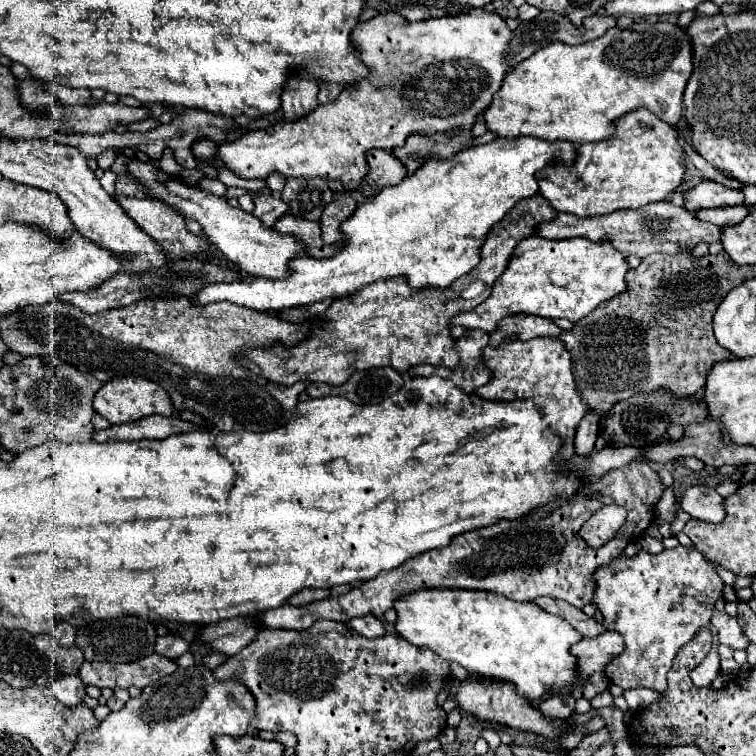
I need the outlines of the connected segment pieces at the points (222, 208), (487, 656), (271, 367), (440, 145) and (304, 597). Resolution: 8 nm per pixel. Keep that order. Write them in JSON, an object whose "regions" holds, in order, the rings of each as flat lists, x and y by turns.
{"regions":[[[138,158,130,160,128,162,128,174,132,178,140,180,140,184,144,184,152,192,152,196,156,196,158,200,164,200,164,202,176,206,184,214,184,218,198,220,204,234,212,242,212,246,222,256,226,256,230,262,240,266,240,270,246,274,266,276,266,278,288,276,288,272,290,272,288,260,306,254,304,244,300,244,300,240,296,240,296,236,280,234,274,228,264,228,256,216,242,212,240,208,230,208,224,198,218,198,206,190,186,186,178,178,166,176,160,168,156,168,150,162,146,164,146,162,140,162]],[[424,588,394,602,396,632,414,646,424,646,464,666,472,676,510,680,528,700,576,680,570,646,582,636,566,620,544,612,534,602,514,602,496,592]],[[540,194,530,200,522,200,488,234,488,240,482,246,482,260,478,268,456,280,452,288,412,292,404,280,380,280,376,284,368,284,368,288,362,288,352,296,344,296,344,300,334,300,326,310,324,328,312,324,312,336,308,340,296,344,292,350,284,348,282,344,276,344,276,348,272,346,268,350,250,350,250,354,240,356,240,364,254,374,284,386,292,386,300,380,338,386,344,384,356,370,372,366,390,366,400,374,418,364,456,368,460,356,454,348,456,340,450,334,450,320,456,314,482,304,490,296,494,282,508,266,516,244,522,238,532,236,536,232,536,224,544,224,554,218,554,208,550,208,548,200,540,198]],[[470,130,460,132,460,136,458,136,458,132,456,132,456,136,454,136,454,132,452,132,452,136,448,136,448,134,432,134,432,136,414,134,406,140,404,146,394,148,392,154,402,160,402,164,408,168,408,174,414,174,424,164,424,158,454,156,456,152,466,148,470,142,472,142]],[[306,588,302,592,296,592,296,596,290,596,288,598,288,604,292,604,292,606,304,606,304,604,312,604,316,600,324,600,328,596,330,596,328,590,316,590,316,588,310,588,308,590]]]}

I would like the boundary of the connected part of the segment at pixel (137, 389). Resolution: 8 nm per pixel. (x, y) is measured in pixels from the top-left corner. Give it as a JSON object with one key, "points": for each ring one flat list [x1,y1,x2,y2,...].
{"points":[[124,376,106,382,94,396,94,410,102,414,104,418,110,420,110,424,124,424,124,422,136,422,140,418,160,414,160,416,170,416,174,414,172,400,160,388,156,382,146,380,146,378,134,378,134,376]]}

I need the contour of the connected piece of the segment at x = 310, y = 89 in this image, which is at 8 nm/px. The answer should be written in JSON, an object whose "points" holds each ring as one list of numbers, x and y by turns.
{"points":[[292,76,282,94,284,122,296,122,304,118,304,114,314,112,318,106,316,94,318,94,316,82,312,80,308,82,308,80,300,80,298,76]]}

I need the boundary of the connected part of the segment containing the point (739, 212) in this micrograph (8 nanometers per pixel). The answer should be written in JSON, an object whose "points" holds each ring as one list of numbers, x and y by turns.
{"points":[[742,204,740,206,724,206,724,208,708,208,708,210,694,212,694,216,702,222,712,222,712,224,724,228,724,226,740,224,748,216,748,208,744,208]]}

